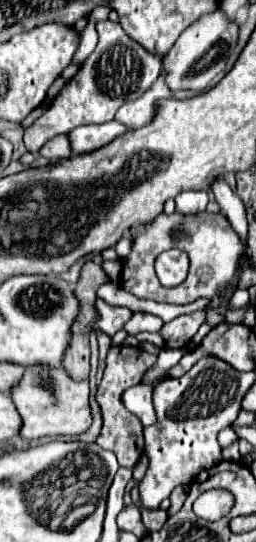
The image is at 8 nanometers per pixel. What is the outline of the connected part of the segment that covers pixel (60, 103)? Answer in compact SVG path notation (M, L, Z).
M112 20L96 22L98 32L98 46L94 52L84 60L80 70L72 76L70 82L58 92L54 102L48 110L24 132L24 144L28 152L36 154L42 144L58 134L70 132L70 128L84 126L84 124L104 124L114 118L114 112L130 102L140 98L158 78L160 74L160 60L158 56L146 52L140 44L130 40L122 26Z

